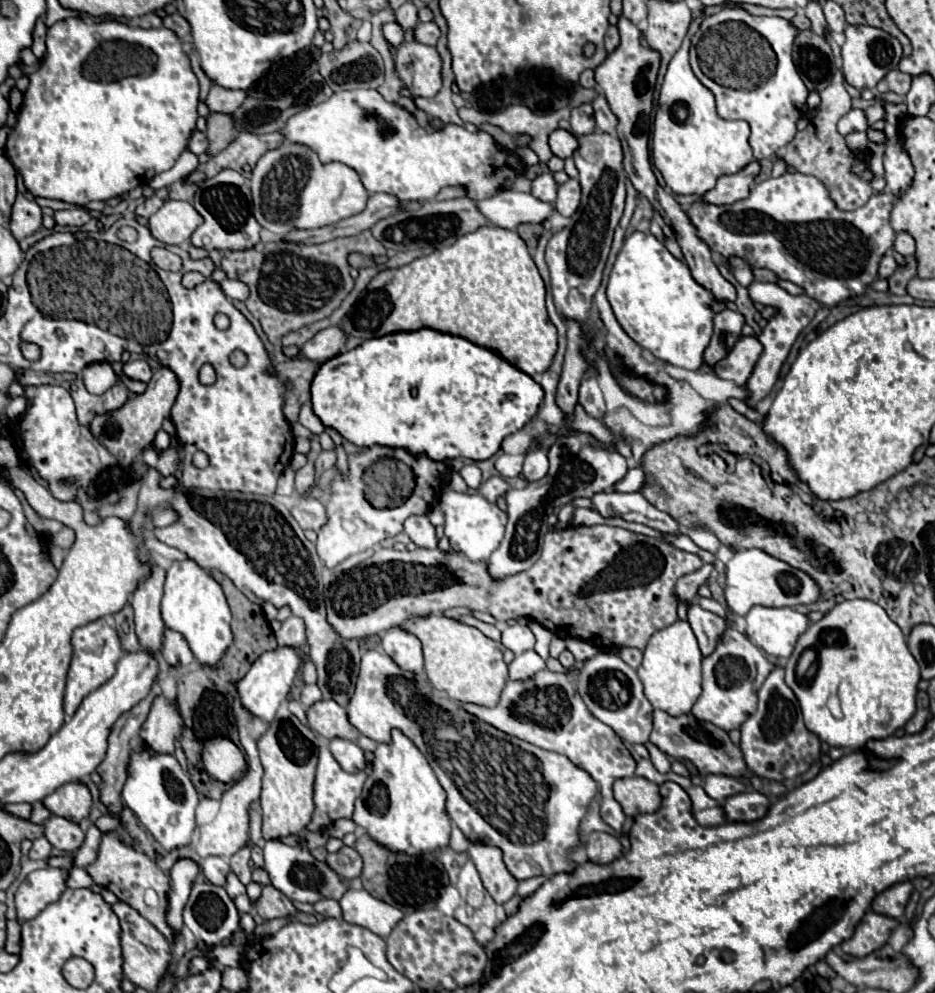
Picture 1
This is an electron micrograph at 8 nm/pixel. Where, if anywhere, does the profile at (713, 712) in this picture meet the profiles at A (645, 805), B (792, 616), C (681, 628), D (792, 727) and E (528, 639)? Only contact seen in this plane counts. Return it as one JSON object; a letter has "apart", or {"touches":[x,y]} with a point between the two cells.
{"A":"apart","B":{"touches":[754,644]},"C":{"touches":[701,685]},"D":{"touches":[757,697]},"E":"apart"}

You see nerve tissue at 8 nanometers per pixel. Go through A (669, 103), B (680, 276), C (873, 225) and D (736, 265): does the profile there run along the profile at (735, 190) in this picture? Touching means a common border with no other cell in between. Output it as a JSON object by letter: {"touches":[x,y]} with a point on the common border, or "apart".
{"A":{"touches":[727,174]},"B":"apart","C":{"touches":[728,203]},"D":"apart"}

